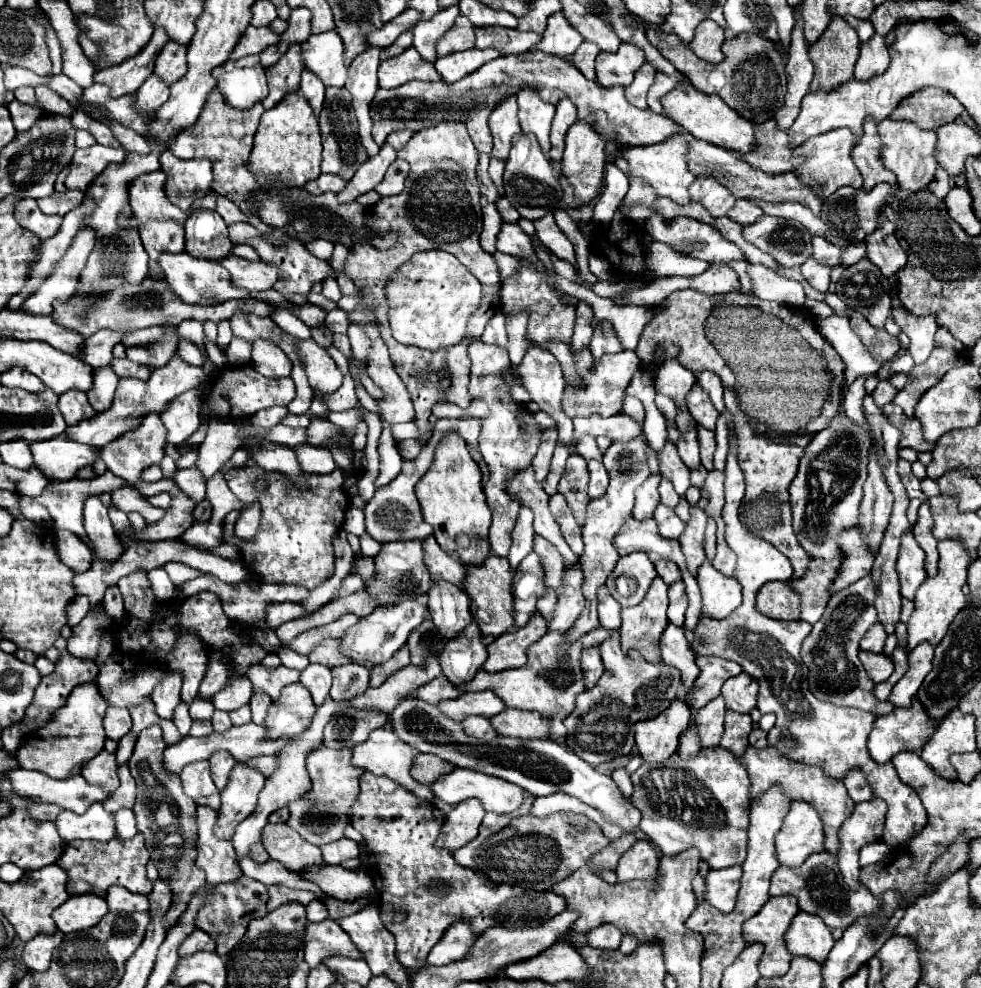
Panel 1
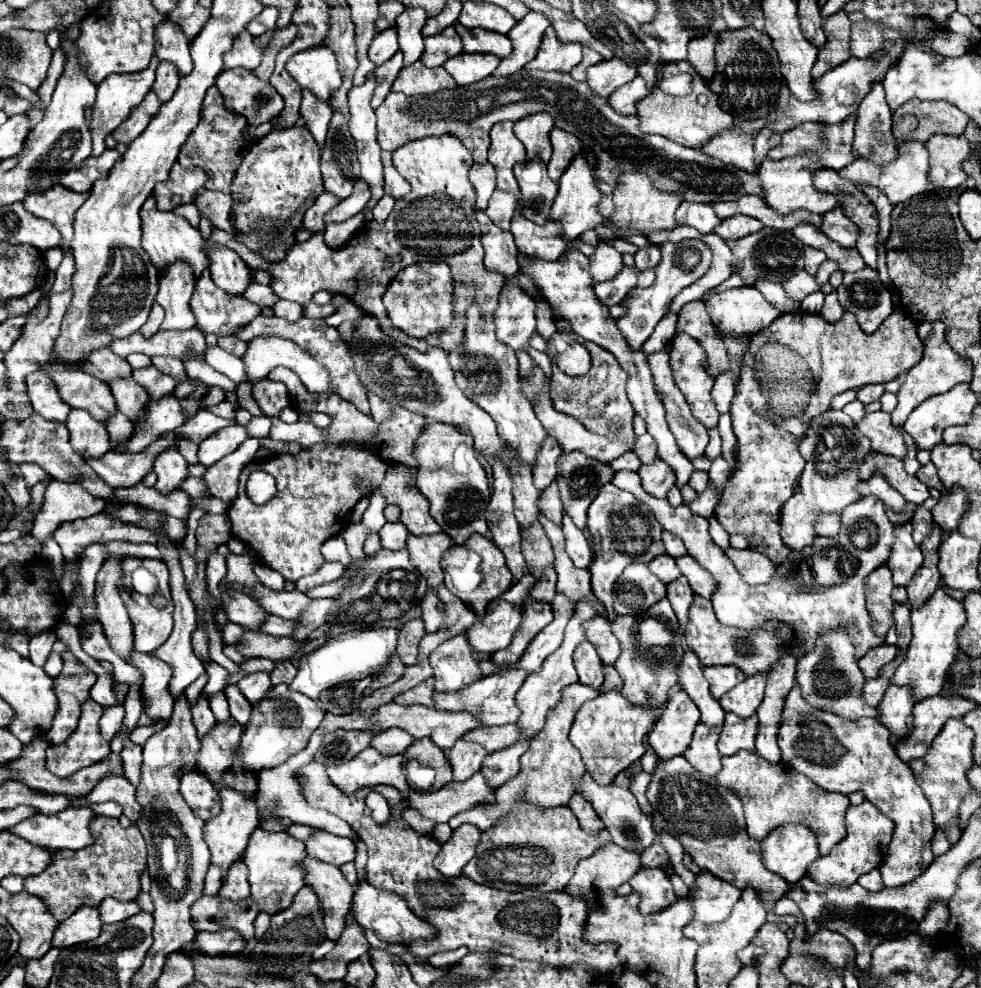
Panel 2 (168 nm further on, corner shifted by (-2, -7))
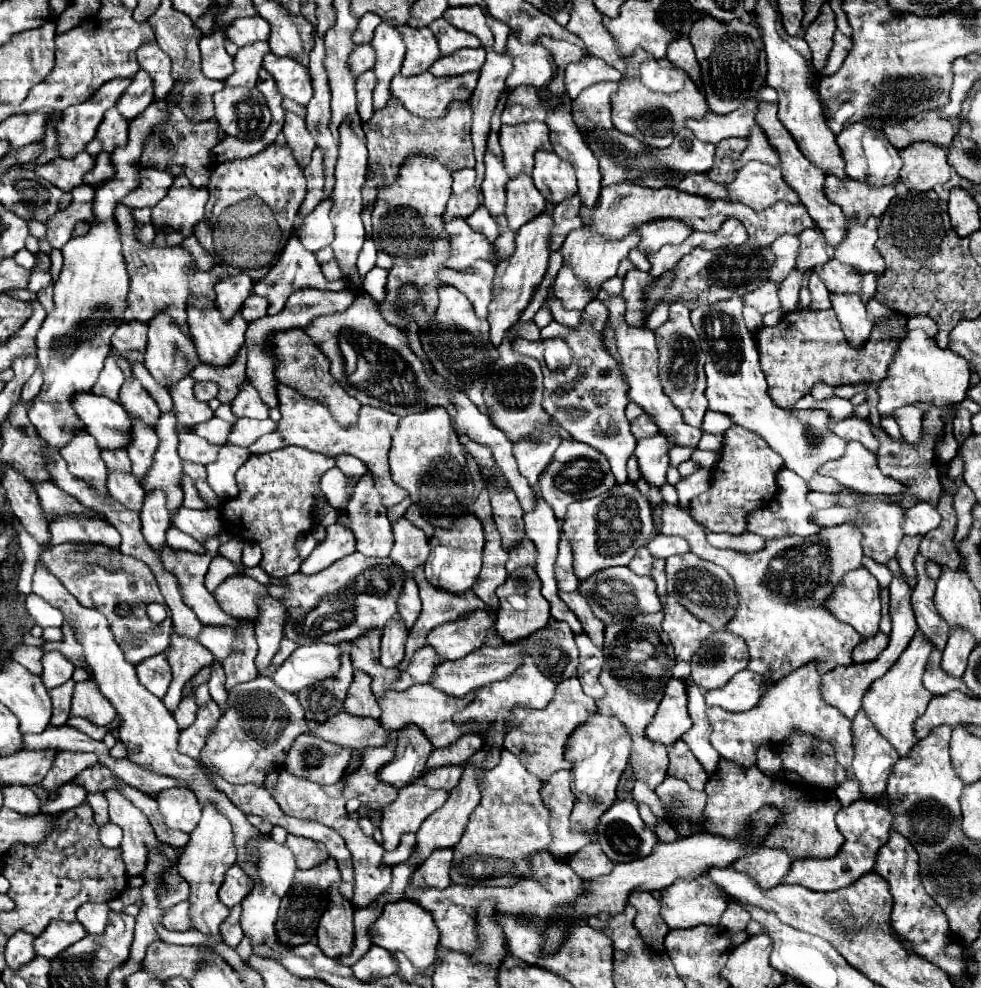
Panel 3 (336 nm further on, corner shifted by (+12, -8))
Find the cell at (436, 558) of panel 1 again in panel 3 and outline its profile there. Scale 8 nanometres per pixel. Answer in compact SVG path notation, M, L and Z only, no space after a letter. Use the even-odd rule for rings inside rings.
M404 517L392 525L394 547L390 559L402 567L408 575L414 575L414 569L424 565L430 553L430 539L418 527L414 527Z

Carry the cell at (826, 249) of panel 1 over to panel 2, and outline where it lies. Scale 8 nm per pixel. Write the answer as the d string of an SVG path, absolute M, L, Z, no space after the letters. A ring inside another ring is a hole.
M804 246L804 260L806 260L806 266L804 270L812 276L816 272L816 268L826 260L824 258L824 252L816 250L816 248L810 248L810 246Z

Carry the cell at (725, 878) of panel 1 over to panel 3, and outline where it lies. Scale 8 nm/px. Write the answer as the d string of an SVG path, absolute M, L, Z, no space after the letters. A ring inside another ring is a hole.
M700 875L694 881L676 881L674 885L662 891L662 919L670 929L686 929L696 925L716 927L724 909L726 909L726 897L722 897L718 885L712 883L710 877L706 875Z

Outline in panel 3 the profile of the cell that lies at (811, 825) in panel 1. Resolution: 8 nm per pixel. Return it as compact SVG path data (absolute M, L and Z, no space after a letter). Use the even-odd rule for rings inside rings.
M754 847L748 851L748 855L734 861L734 869L748 873L754 877L760 887L770 889L782 883L782 879L788 875L792 865L792 857L782 847Z

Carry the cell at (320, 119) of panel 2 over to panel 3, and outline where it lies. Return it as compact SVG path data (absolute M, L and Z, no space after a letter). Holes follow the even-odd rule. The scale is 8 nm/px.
M286 111L286 123L282 133L286 135L286 143L294 151L298 163L306 167L310 163L312 149L316 147L314 137L310 137L310 131L306 129L306 119L294 111Z

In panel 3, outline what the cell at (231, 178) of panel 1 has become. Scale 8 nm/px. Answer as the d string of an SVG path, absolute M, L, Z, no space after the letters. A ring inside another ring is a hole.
M174 107L170 121L160 125L154 133L154 137L150 139L150 143L146 145L146 153L142 155L140 163L146 167L156 167L162 171L168 171L178 177L178 175L186 175L190 179L190 183L194 187L206 187L210 181L210 173L216 165L214 157L212 157L212 149L218 145L218 121L210 119L210 121L190 121L190 117L184 115L182 107Z

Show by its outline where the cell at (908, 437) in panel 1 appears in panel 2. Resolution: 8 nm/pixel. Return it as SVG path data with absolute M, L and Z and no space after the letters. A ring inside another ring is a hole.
M874 412L866 414L856 428L872 440L872 450L880 454L890 454L894 458L904 458L906 456L906 446L902 434L892 426L890 414L886 412Z

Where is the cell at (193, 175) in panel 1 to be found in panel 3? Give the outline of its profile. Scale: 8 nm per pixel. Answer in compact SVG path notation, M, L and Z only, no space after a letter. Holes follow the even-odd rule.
M146 167L142 171L140 177L140 185L134 193L126 195L122 199L122 205L128 205L132 209L142 209L142 207L154 207L170 189L170 185L174 183L174 175L154 169L154 167Z

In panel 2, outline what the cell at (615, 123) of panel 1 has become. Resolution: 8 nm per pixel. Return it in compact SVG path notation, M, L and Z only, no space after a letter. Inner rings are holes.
M522 70L516 76L510 78L494 78L488 76L486 80L480 80L476 84L468 84L468 86L458 86L454 90L444 90L438 94L430 94L430 96L420 96L420 98L408 98L402 92L390 92L386 96L386 100L376 108L376 116L378 116L378 144L382 150L390 150L394 152L396 148L404 146L406 142L412 140L420 140L426 136L444 136L444 134L452 134L456 138L462 140L462 144L472 152L474 162L486 162L488 158L488 144L490 144L490 130L494 124L510 120L522 120L524 116L536 114L536 112L548 112L556 126L562 128L564 132L574 134L578 140L582 140L584 144L588 144L596 156L598 156L598 168L596 168L596 178L616 186L618 178L622 172L642 172L646 176L650 176L652 184L660 190L666 192L676 192L678 196L682 196L682 200L688 202L724 202L724 200L736 200L744 194L758 194L764 196L760 192L760 184L756 180L754 174L748 174L744 170L720 164L720 160L712 160L710 156L704 156L700 150L696 148L686 148L680 146L664 136L646 136L644 132L640 132L638 128L638 118L636 116L620 116L618 112L612 112L612 108L608 108L608 100L596 96L586 82L576 82L570 74L562 74L562 72L542 72L542 70Z

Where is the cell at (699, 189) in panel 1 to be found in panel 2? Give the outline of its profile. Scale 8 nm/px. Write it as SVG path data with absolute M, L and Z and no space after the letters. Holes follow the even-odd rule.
M682 202L676 210L676 224L686 224L696 228L702 234L712 232L722 220L716 216L714 208L710 204L698 204L698 202Z

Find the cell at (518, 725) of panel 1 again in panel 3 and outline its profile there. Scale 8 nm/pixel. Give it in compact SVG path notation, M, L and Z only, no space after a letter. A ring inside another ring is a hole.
M466 733L460 739L456 739L454 743L450 743L448 747L442 749L434 749L428 763L426 763L426 771L442 767L442 765L462 765L466 763L478 749L482 749L484 739L478 733Z

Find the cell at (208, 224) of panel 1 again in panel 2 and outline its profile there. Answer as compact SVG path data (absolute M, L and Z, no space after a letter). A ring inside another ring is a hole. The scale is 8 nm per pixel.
M206 242L206 250L210 258L212 280L230 296L242 296L248 284L252 282L254 272L244 264L240 256L236 256L236 252L220 244Z

